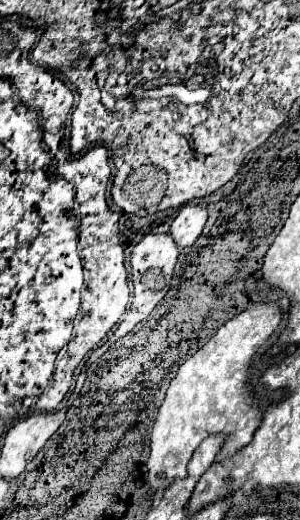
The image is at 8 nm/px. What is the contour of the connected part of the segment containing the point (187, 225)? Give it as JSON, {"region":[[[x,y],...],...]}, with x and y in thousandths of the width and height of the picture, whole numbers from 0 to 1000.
{"region":[[[617,396],[603,400],[603,408],[590,412],[590,419],[570,431],[570,450],[590,465],[590,473],[617,477],[637,473],[677,446],[690,427],[690,404],[670,396]]]}

